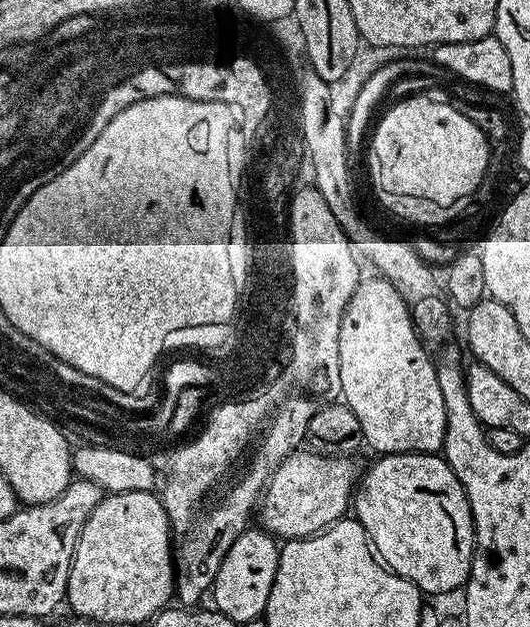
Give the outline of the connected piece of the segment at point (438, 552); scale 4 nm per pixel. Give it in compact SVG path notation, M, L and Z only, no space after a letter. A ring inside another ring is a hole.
M386 453L376 458L377 462L369 470L362 472L359 477L359 484L355 490L355 496L351 502L352 512L355 519L363 527L363 531L369 536L369 544L376 556L385 568L398 573L403 579L415 583L422 594L429 593L453 593L462 588L469 580L469 568L473 562L473 551L475 548L475 526L471 507L467 495L463 491L463 483L455 475L455 471L446 463L444 456L435 453Z

